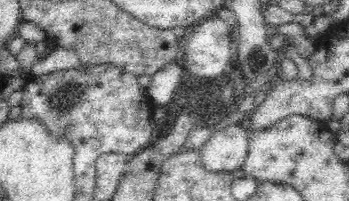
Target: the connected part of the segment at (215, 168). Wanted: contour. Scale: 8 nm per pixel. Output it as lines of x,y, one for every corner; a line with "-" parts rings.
239,123
212,133
200,148
201,164
213,172
233,172
242,168
248,152
246,131

